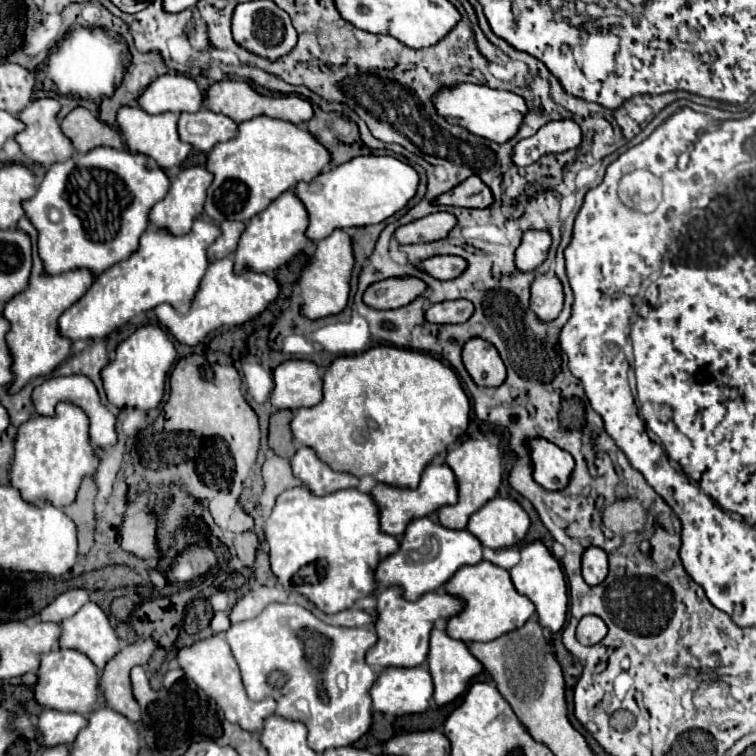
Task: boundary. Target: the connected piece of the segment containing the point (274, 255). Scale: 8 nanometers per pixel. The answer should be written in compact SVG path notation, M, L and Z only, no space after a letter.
M285 191L265 211L261 211L247 223L235 251L233 271L241 275L245 271L271 273L279 269L281 265L291 261L299 251L303 251L303 247L309 243L309 239L305 237L307 223L309 223L309 217L299 197L293 191Z

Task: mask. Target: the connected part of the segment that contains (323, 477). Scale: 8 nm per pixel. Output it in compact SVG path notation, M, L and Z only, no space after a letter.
M299 447L295 457L291 459L293 475L303 481L303 485L313 495L329 495L339 489L357 489L359 479L349 473L333 471L329 465L325 465L313 449Z

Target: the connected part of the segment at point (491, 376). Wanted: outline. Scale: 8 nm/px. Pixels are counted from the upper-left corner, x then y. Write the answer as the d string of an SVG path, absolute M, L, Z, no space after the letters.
M469 339L463 347L463 365L475 385L499 387L505 381L505 365L497 349L483 339Z

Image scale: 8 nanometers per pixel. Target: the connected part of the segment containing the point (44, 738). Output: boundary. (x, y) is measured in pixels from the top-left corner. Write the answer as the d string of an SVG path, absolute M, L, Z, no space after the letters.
M43 709L39 715L39 735L43 747L71 745L77 733L87 725L87 719L79 713L63 713L55 709Z

